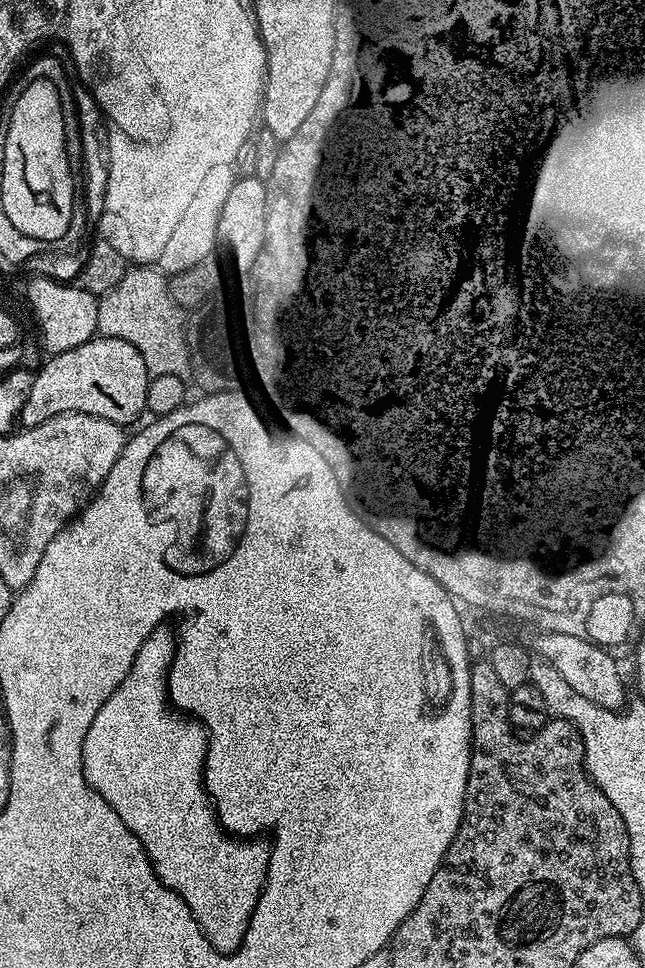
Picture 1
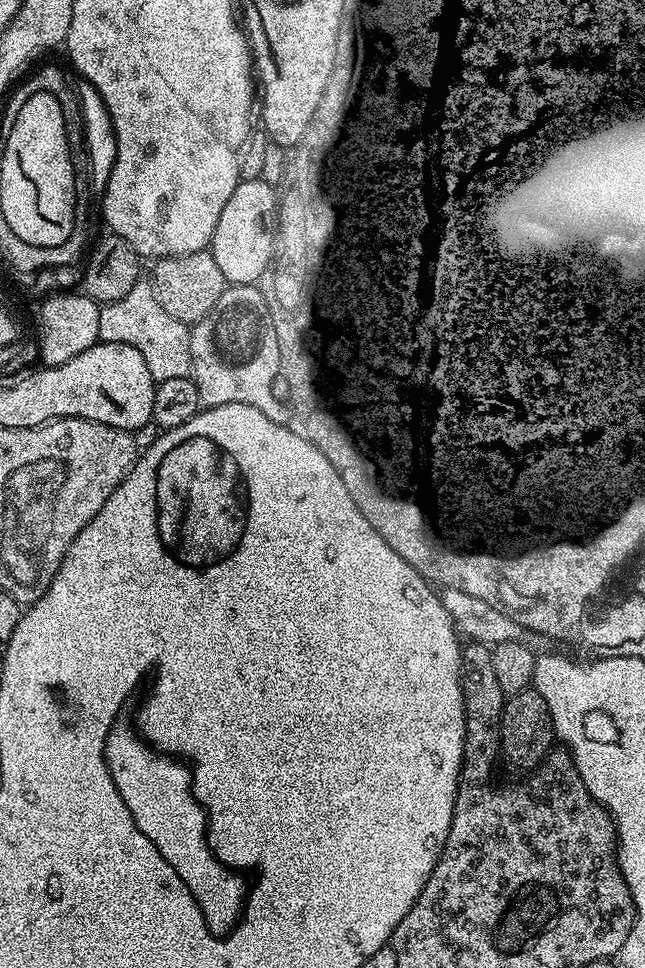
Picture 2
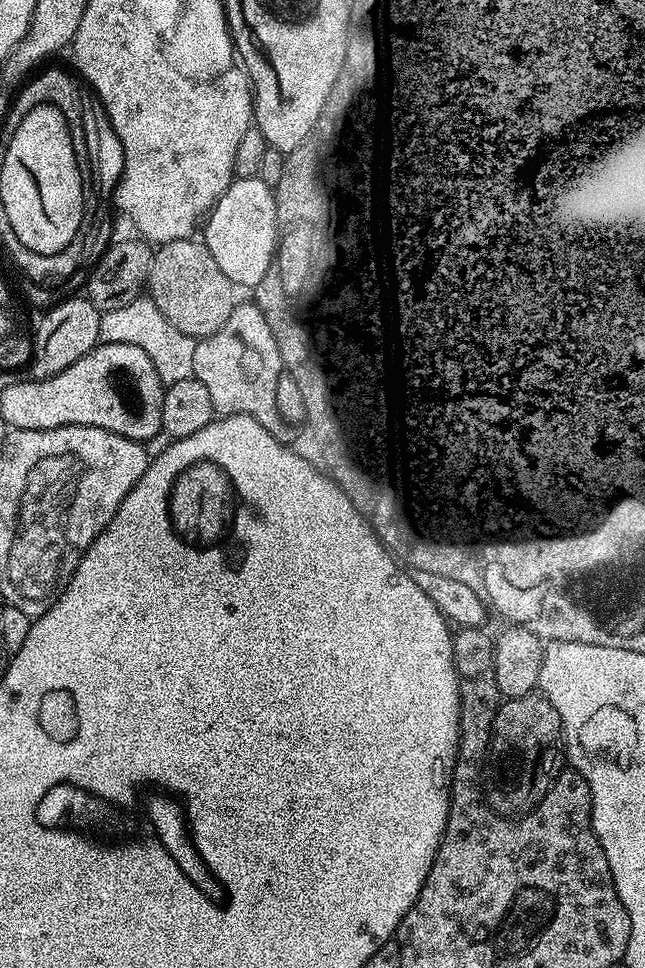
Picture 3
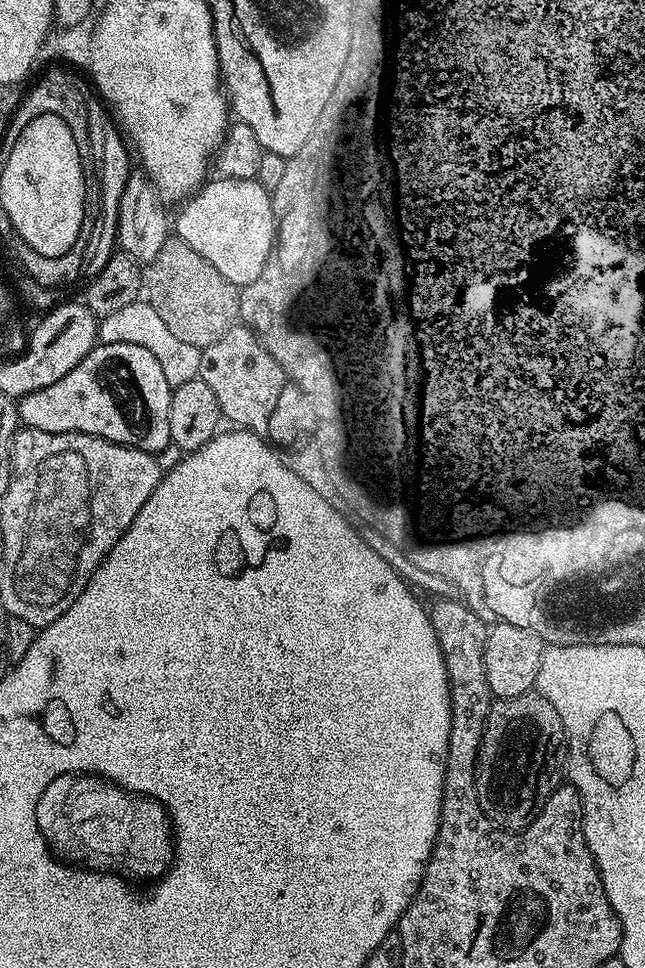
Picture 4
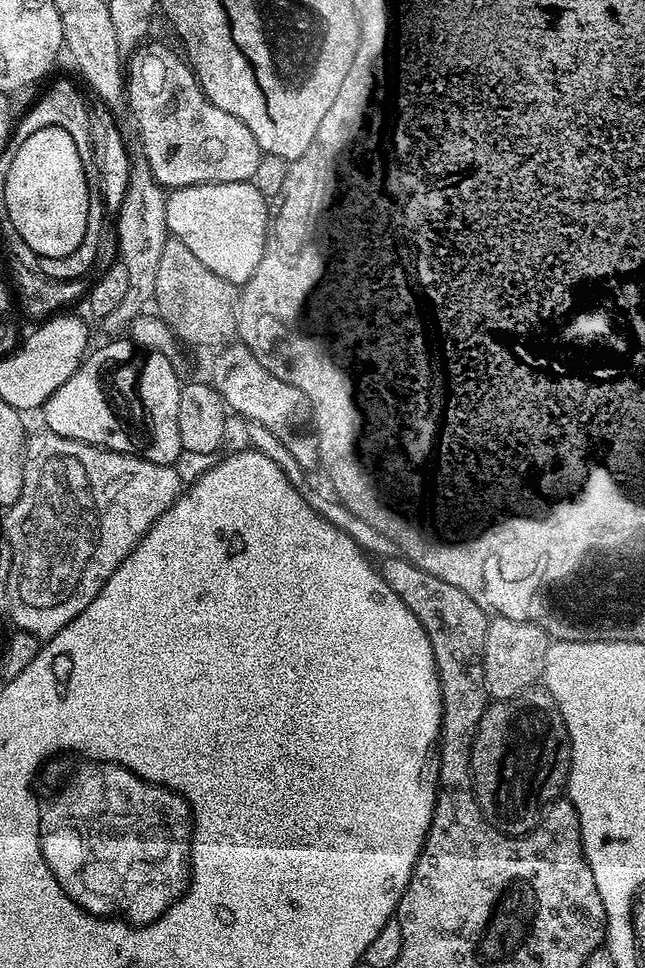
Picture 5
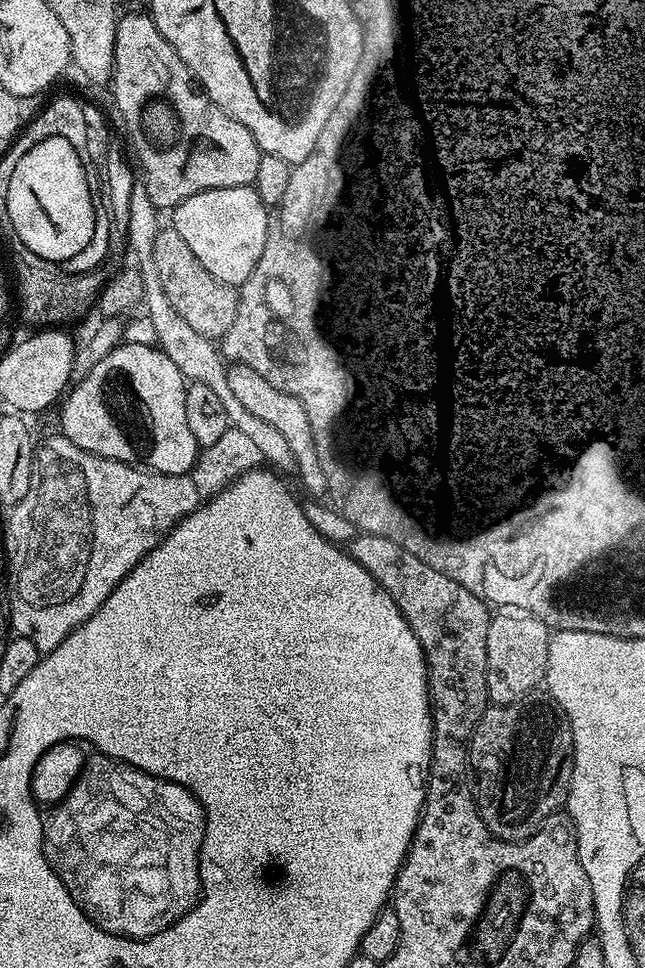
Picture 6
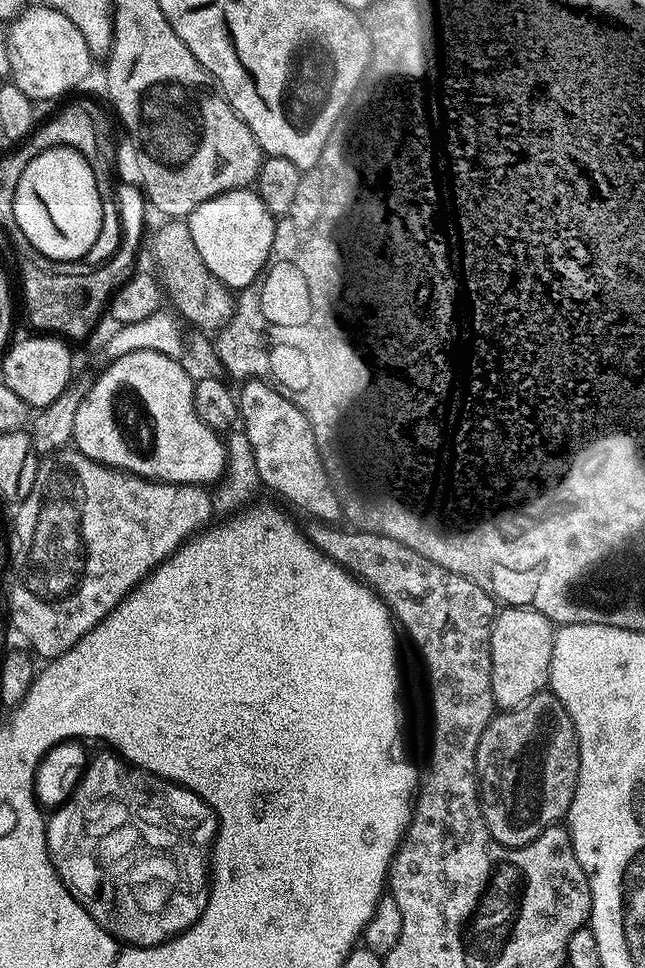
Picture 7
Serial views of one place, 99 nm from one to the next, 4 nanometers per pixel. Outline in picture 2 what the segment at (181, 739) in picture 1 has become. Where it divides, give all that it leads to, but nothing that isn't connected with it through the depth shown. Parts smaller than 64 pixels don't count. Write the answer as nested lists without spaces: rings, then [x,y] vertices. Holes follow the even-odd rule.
[[[113,727],[104,743],[104,760],[108,764],[110,778],[114,778],[114,786],[118,786],[118,794],[122,794],[122,802],[126,802],[126,810],[134,818],[138,830],[158,846],[158,854],[174,866],[178,878],[186,882],[190,894],[198,902],[204,915],[204,923],[216,936],[225,937],[236,926],[244,910],[246,899],[246,883],[239,871],[230,868],[212,853],[208,845],[208,830],[206,827],[206,813],[204,808],[196,801],[192,792],[192,770],[183,759],[175,756],[165,756],[157,752],[151,744],[145,742],[135,731],[128,728]]]

